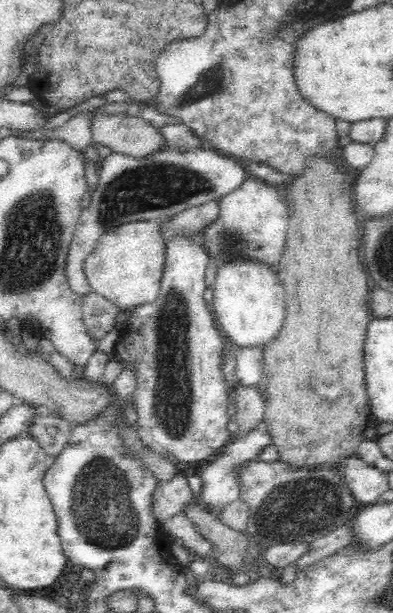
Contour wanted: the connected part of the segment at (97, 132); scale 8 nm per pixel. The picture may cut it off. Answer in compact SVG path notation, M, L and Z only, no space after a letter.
M126 113L97 116L88 138L95 146L107 146L113 153L122 153L135 159L154 156L164 149L173 148L163 137L161 129L143 118L131 117Z

